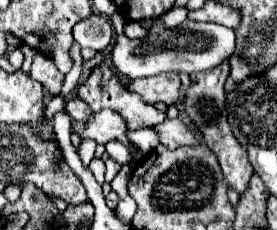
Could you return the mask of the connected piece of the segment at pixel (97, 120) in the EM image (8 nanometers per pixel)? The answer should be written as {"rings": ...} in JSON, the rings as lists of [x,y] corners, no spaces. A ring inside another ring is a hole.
{"rings":[[[113,111],[93,113],[89,121],[73,121],[71,133],[79,135],[81,139],[93,139],[97,145],[105,145],[107,141],[121,141],[133,151],[133,157],[135,157],[133,163],[137,163],[137,159],[143,159],[143,153],[139,153],[135,147],[127,143],[125,121]]]}

